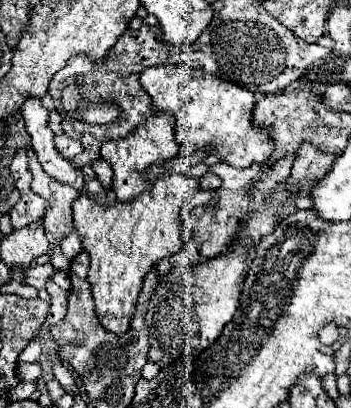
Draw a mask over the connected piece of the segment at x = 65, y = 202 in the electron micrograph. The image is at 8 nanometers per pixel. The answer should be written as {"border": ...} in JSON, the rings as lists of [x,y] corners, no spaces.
{"border":[[[29,149],[27,155],[29,155],[29,171],[33,173],[31,189],[47,201],[47,213],[43,217],[43,227],[49,235],[53,235],[53,239],[63,239],[73,231],[71,203],[79,197],[79,193],[69,185],[53,181],[43,171],[33,149]]]}

